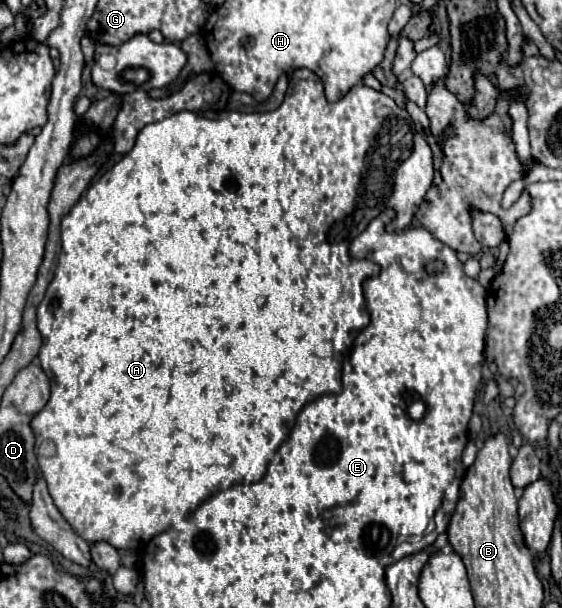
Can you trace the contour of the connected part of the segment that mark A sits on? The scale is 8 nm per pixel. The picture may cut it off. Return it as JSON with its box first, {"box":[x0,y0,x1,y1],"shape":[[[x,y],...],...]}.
{"box":[32,69,434,549],"shape":[[[296,69],[290,75],[290,87],[286,93],[284,103],[268,113],[238,113],[238,111],[222,111],[204,113],[192,113],[192,111],[180,111],[174,113],[162,121],[150,123],[146,125],[136,139],[136,145],[130,153],[126,153],[126,157],[122,161],[118,161],[112,169],[108,169],[84,195],[82,199],[72,207],[72,211],[62,219],[62,253],[58,259],[58,267],[54,271],[54,279],[46,289],[46,295],[42,299],[42,303],[38,305],[38,329],[42,335],[42,347],[38,353],[40,365],[46,371],[46,375],[50,377],[50,399],[46,403],[46,407],[34,415],[32,419],[32,431],[36,436],[35,450],[40,465],[40,471],[48,483],[48,491],[50,497],[54,499],[54,505],[58,507],[58,511],[62,513],[62,517],[70,523],[70,527],[88,543],[98,543],[98,541],[106,541],[116,549],[136,549],[142,543],[148,543],[152,537],[160,535],[162,531],[170,529],[176,521],[180,519],[188,519],[196,507],[206,501],[208,497],[212,497],[214,493],[218,493],[220,489],[232,487],[236,483],[252,483],[260,477],[264,477],[266,467],[272,459],[272,455],[278,451],[278,447],[286,441],[288,433],[292,431],[298,413],[302,411],[302,407],[310,401],[314,401],[320,395],[326,393],[338,393],[342,391],[342,361],[344,355],[352,349],[354,337],[370,323],[370,315],[366,313],[366,303],[364,303],[364,295],[362,295],[362,283],[366,277],[370,275],[378,275],[380,267],[370,263],[370,261],[356,261],[348,257],[348,247],[352,243],[352,239],[362,233],[366,229],[366,225],[378,217],[384,209],[394,209],[396,211],[396,223],[400,229],[406,229],[414,217],[414,213],[418,211],[426,191],[432,185],[434,179],[434,159],[432,159],[432,149],[428,147],[428,143],[424,141],[424,137],[420,133],[416,133],[412,119],[408,115],[406,109],[400,109],[390,97],[386,97],[380,91],[374,91],[366,85],[356,85],[348,91],[346,97],[342,97],[336,103],[328,103],[324,97],[324,87],[322,81],[308,69]]]}

